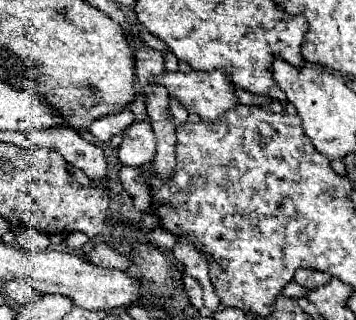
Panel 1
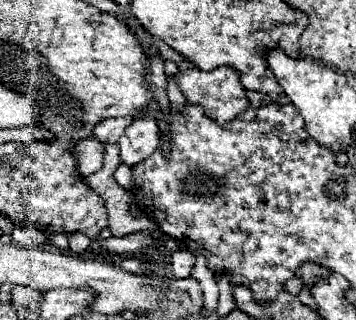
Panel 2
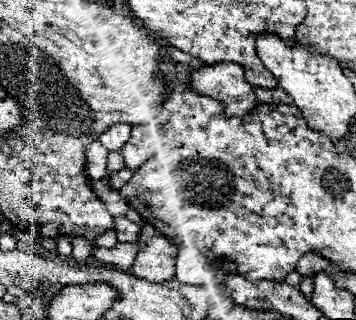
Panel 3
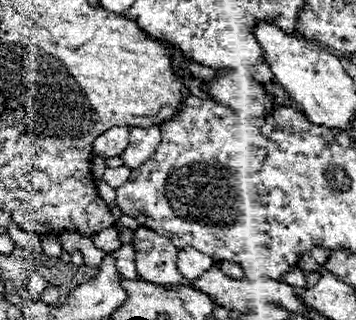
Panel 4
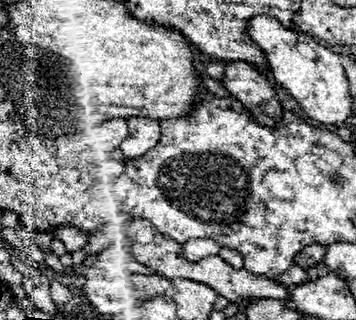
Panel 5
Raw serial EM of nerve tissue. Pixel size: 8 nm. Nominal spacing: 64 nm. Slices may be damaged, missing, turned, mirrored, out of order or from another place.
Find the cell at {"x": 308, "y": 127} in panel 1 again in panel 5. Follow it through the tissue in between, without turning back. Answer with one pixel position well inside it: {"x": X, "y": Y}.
{"x": 312, "y": 73}

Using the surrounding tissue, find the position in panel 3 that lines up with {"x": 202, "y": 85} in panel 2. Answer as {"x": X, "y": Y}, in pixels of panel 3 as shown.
{"x": 200, "y": 81}

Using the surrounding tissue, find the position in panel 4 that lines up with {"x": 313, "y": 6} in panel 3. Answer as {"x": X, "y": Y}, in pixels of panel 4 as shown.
{"x": 315, "y": 6}

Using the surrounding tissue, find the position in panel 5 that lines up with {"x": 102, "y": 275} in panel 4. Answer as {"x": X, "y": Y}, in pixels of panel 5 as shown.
{"x": 104, "y": 275}

